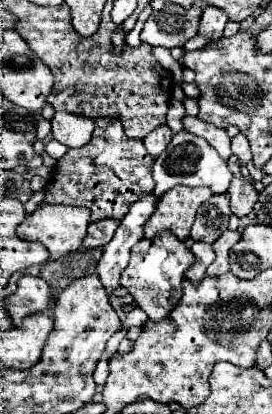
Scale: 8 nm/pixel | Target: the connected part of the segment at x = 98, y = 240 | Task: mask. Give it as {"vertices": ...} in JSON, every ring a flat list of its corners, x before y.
{"vertices":[[99,220,99,222,91,222,87,228,87,236,83,240,85,248,103,248,115,234,119,222,115,220]]}

